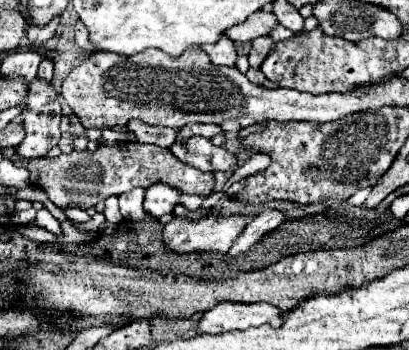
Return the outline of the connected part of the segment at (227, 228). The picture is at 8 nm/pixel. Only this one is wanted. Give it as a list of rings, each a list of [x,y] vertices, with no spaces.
[[[208,216],[196,224],[172,218],[162,230],[162,240],[168,250],[178,254],[224,254],[250,220],[252,216],[222,216],[220,220]]]

